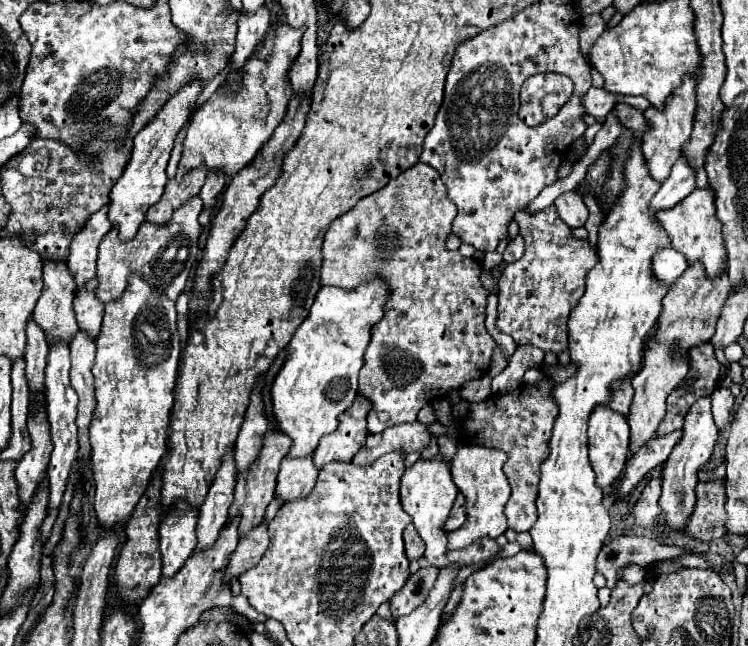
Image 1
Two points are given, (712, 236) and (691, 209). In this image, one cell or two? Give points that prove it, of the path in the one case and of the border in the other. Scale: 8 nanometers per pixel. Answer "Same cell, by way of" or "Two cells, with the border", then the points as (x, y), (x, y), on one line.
Same cell, by way of (700, 227)

